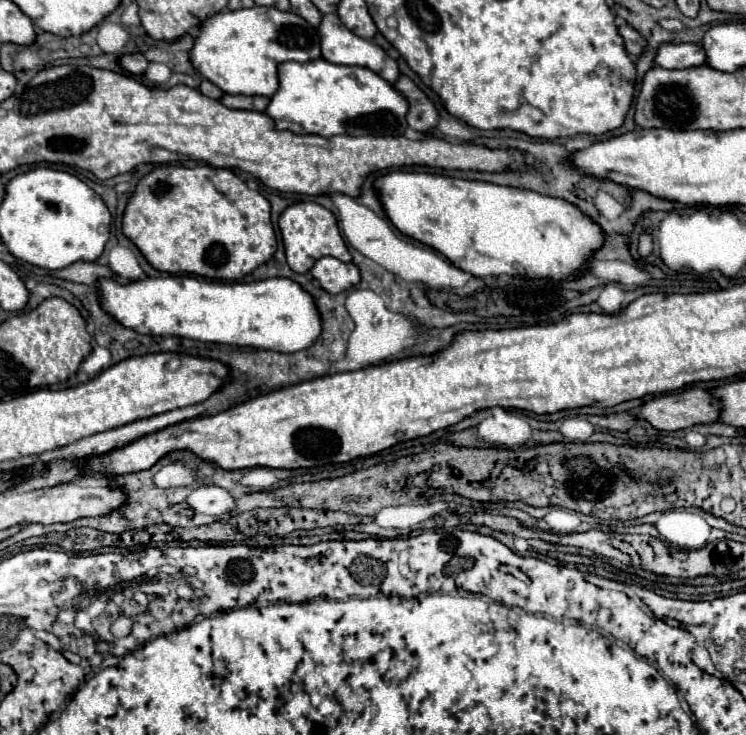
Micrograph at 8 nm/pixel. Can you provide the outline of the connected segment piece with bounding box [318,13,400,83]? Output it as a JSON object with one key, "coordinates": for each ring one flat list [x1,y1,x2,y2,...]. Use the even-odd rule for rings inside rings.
{"coordinates":[[328,13,322,17,322,23,318,27,318,33,320,33,320,39,322,39,322,57,330,63,336,63,336,65,358,65,358,67,368,67,372,69,374,73,378,73,380,77,384,77,386,81,394,83,398,81,400,77,400,69,398,69,398,63,376,43,368,41,368,39,362,39,354,33,350,33,350,29,346,29,342,25,342,21,338,19,338,15,334,13]]}

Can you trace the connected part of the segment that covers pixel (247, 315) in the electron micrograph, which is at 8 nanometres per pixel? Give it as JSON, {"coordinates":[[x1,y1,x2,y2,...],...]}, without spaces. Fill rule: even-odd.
{"coordinates":[[182,275,182,277,146,277,144,281,134,281,128,285,120,285,112,279,100,279,100,305,122,325,132,327,138,333,178,335,210,343,260,347,280,353,296,353,308,349,310,345,314,345,314,341,318,341,318,333,322,333,322,321,318,321,318,309,314,309,310,293,306,293,302,285,298,285,296,281,284,277,252,281,252,283,222,283]]}

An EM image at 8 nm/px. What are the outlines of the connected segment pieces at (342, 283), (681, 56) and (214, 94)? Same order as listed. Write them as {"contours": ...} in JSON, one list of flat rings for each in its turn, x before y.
{"contours":[[[322,257,314,263,310,273,320,281,328,293,340,293,360,283,360,273,354,263,342,263,336,257]],[[694,43,662,45,658,49,656,63,664,69,692,69,706,63,706,53,700,45]],[[208,79,202,81,202,85,198,87,198,91,200,91,202,95,206,95,206,97,212,97,212,99,222,99,222,95,224,95,224,91,218,89,214,83,210,83]]]}

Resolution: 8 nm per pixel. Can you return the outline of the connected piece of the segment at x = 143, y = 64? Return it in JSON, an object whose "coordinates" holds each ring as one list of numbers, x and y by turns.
{"coordinates":[[132,53,132,55,122,55,120,57,120,65,126,69,126,71,130,71,130,73,134,73,134,75,142,75,146,69,148,69,148,59,142,55,142,53]]}

